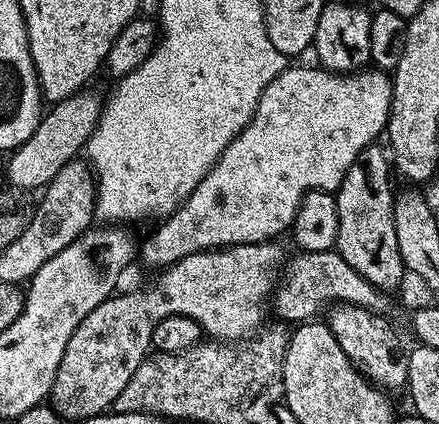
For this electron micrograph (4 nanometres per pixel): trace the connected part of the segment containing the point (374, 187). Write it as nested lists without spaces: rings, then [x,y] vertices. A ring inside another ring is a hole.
[[[375,142],[365,148],[352,162],[344,182],[339,186],[338,201],[338,242],[336,251],[368,282],[380,289],[391,290],[404,277],[400,246],[396,242],[396,222],[394,221],[394,202],[396,192],[390,189],[392,164],[388,152],[381,143]]]

